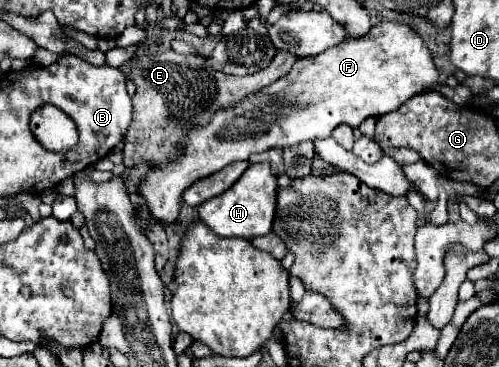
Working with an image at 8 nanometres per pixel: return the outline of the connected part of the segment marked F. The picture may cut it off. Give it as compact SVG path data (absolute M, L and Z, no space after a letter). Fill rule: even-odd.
M382 22L372 26L364 38L346 38L322 54L300 58L286 76L240 104L218 110L208 126L192 128L184 154L168 166L152 168L140 186L140 196L154 218L176 222L182 192L198 178L236 160L248 160L254 152L328 138L338 124L358 128L366 118L394 112L408 98L428 92L436 84L440 84L440 72L420 34L405 24Z

